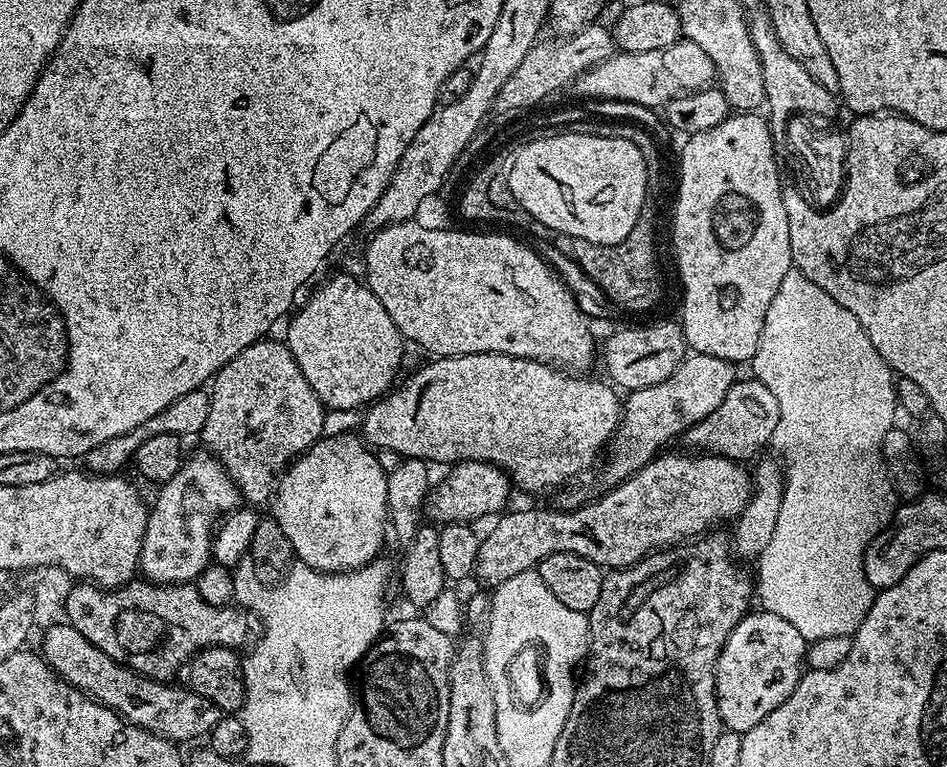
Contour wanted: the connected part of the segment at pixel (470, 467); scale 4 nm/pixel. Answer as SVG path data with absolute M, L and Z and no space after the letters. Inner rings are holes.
M461 460L445 472L448 473L445 474L444 481L437 488L435 485L430 496L432 516L440 520L441 525L477 522L483 516L495 517L509 507L508 495L514 492L514 485L508 479L508 473L497 464L487 464L481 460Z

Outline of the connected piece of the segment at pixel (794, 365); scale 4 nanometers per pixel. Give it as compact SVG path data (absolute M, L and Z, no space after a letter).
M795 270L788 272L786 278L782 278L782 286L778 286L778 294L774 294L774 302L770 302L770 310L766 310L766 322L762 326L762 334L758 342L758 350L752 355L750 361L751 375L762 382L762 386L770 386L770 394L778 398L778 426L772 435L771 447L780 451L779 459L782 461L784 472L784 493L782 494L782 506L778 510L778 526L774 526L774 538L770 538L770 546L762 550L758 557L760 564L760 580L758 576L758 604L765 612L778 614L778 618L786 618L798 634L806 642L818 638L834 638L835 636L852 636L865 618L874 599L872 583L864 577L864 552L868 543L875 536L879 536L882 529L893 519L894 509L898 504L898 496L892 487L892 480L888 477L888 470L884 466L884 458L880 454L880 447L884 436L897 423L898 405L896 402L896 385L894 373L888 367L886 361L874 350L870 338L866 338L866 330L826 290L814 286L806 274Z

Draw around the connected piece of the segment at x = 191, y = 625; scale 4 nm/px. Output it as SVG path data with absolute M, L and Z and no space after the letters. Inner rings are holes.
M136 578L120 585L119 588L109 589L92 582L73 583L65 598L65 610L68 615L67 623L71 624L74 630L78 630L82 638L86 638L98 650L102 650L102 654L114 658L125 668L137 672L139 676L161 682L175 681L181 675L188 659L204 648L243 649L249 643L248 635L252 632L253 624L249 613L239 607L220 607L204 601L195 583L161 586L143 578Z

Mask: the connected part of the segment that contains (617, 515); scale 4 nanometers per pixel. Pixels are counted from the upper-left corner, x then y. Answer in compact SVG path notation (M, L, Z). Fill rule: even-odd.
M668 452L657 454L653 460L646 466L642 466L642 470L638 470L633 474L629 480L623 480L622 483L609 487L608 493L605 496L597 498L593 504L588 502L581 503L579 508L570 508L567 510L557 510L552 508L520 508L517 512L508 510L503 513L495 521L496 525L487 533L483 533L480 541L480 549L478 550L478 558L476 559L476 571L474 573L475 579L480 579L482 583L489 584L489 589L495 590L502 582L506 582L510 578L514 578L514 574L519 572L526 572L535 569L542 558L546 558L555 552L569 552L570 554L582 554L582 558L590 558L590 562L594 562L598 567L605 570L615 570L617 568L625 568L634 562L638 562L643 556L648 556L654 551L662 548L669 547L681 542L687 542L693 538L700 538L705 535L709 530L715 529L720 526L723 520L728 522L735 521L736 517L740 515L740 511L748 504L748 500L752 497L752 476L750 475L743 463L739 460L731 460L725 456L718 456L715 454L688 454L692 456L683 456L680 452Z

